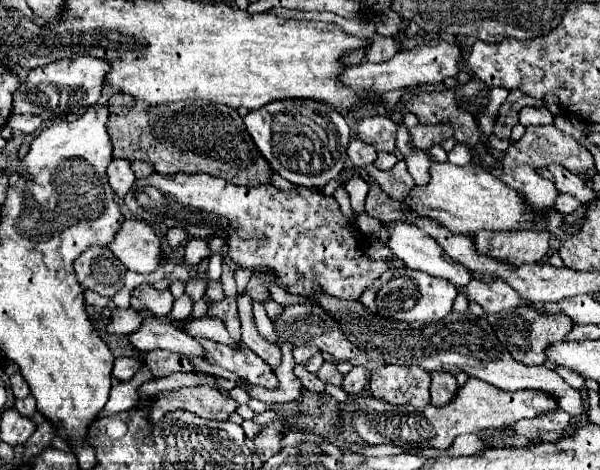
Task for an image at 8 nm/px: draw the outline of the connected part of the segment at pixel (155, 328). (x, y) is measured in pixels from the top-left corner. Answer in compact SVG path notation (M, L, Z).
M140 310L140 312L144 314L146 320L140 326L140 330L130 336L130 342L138 350L150 352L160 348L160 350L170 350L190 358L204 358L204 348L192 336L184 334L182 330L176 330L168 322L168 318L158 318L148 310Z

